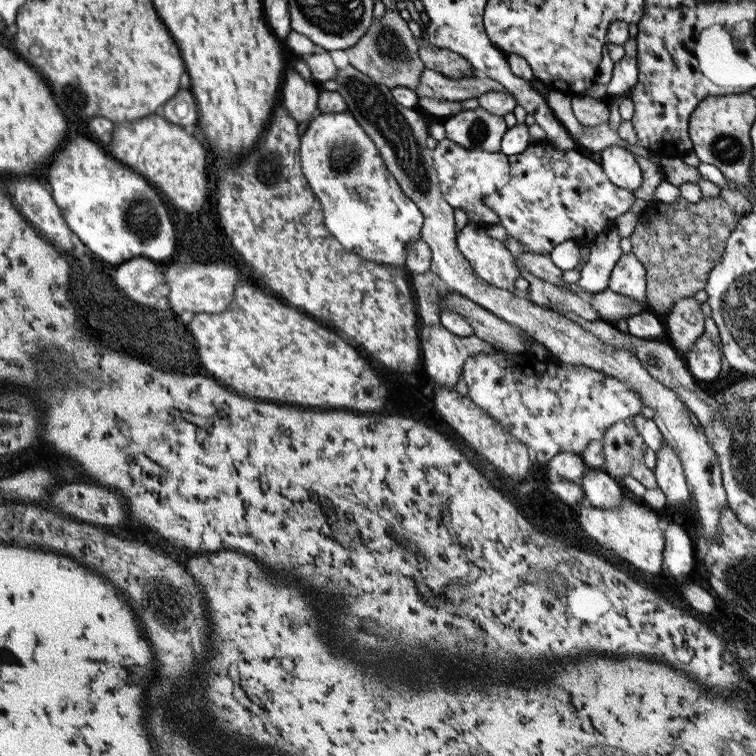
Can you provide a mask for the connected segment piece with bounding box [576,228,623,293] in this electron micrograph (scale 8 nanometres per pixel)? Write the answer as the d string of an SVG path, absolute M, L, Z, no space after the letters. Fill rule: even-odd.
M613 228L597 233L591 244L585 244L588 246L588 256L576 282L584 290L597 293L608 289L612 269L623 253L621 239L619 232Z

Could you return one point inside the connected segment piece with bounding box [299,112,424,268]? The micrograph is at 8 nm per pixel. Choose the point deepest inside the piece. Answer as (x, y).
(363, 206)

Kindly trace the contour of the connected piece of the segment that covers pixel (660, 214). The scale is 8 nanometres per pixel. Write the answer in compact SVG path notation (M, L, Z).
M704 195L697 203L691 203L678 197L676 202L666 204L660 201L648 202L639 214L639 221L630 236L632 252L644 265L646 271L646 307L655 314L667 315L680 297L692 297L698 290L705 288L709 272L721 260L730 233L741 219L722 195L707 197Z

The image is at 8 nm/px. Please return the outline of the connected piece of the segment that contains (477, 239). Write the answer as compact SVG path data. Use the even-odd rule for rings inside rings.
M468 222L457 232L456 246L475 273L488 284L516 292L514 281L520 278L514 256L502 241L490 237L484 226Z

